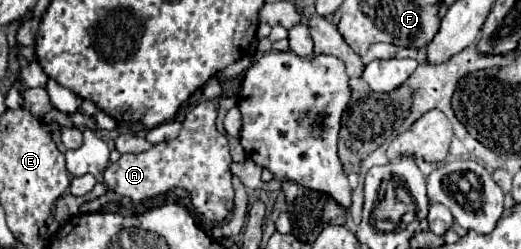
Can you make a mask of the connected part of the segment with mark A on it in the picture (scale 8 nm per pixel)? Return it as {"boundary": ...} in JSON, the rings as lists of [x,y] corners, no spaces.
{"boundary":[[[202,103],[196,105],[184,119],[182,131],[176,139],[154,145],[146,153],[126,153],[116,163],[110,163],[104,171],[104,185],[134,201],[152,199],[170,189],[182,187],[190,193],[196,213],[208,221],[224,221],[234,207],[234,189],[230,173],[230,151],[228,137],[216,129],[216,107]]]}

